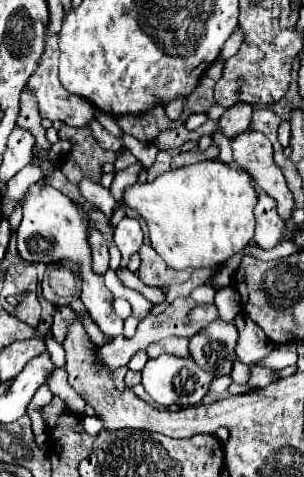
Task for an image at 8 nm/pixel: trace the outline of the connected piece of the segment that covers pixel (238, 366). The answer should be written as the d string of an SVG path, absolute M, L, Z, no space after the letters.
M234 360L234 366L232 366L232 380L236 382L236 384L246 384L246 380L248 380L248 366L246 364L242 364L240 360L236 362Z

